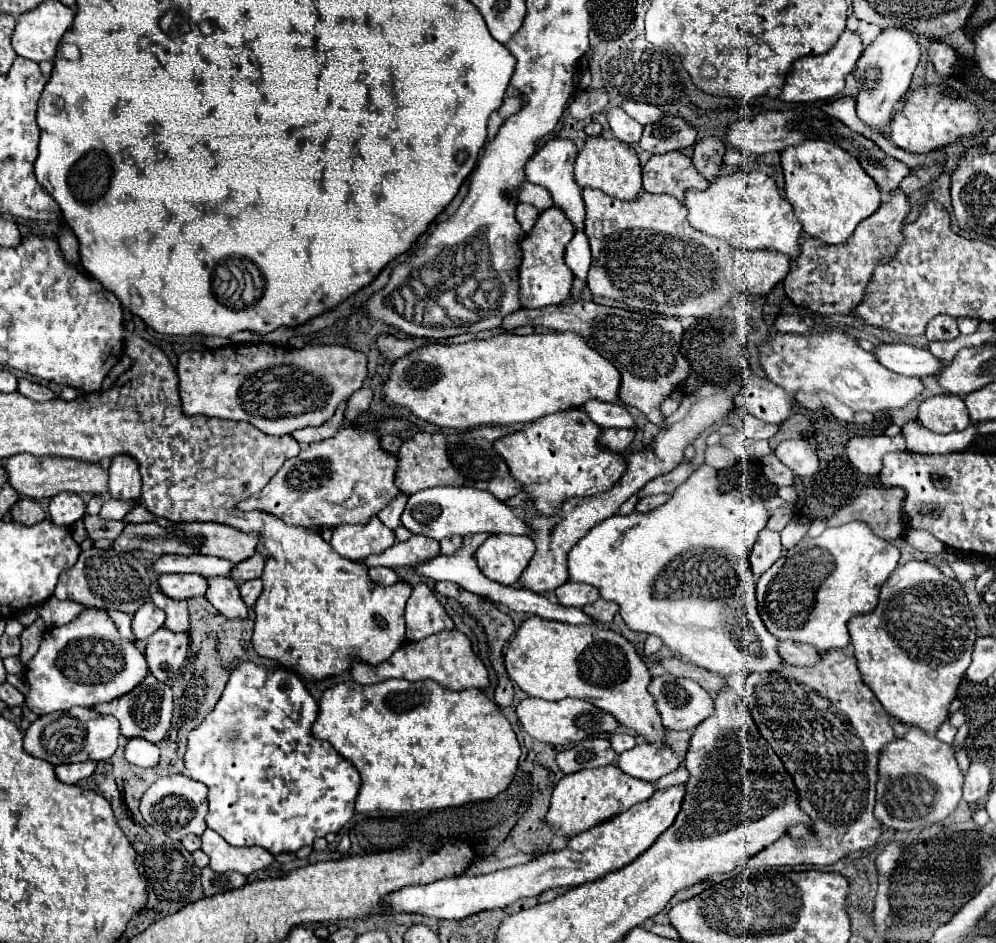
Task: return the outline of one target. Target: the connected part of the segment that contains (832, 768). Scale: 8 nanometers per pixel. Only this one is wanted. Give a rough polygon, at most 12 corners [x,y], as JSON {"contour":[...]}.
{"contour":[[855,658],[747,676],[743,702],[813,822],[747,864],[877,844],[891,718]]}

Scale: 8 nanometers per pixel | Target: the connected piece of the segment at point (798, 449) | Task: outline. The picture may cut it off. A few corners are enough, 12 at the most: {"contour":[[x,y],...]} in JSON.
{"contour":[[781,442],[775,456],[799,476],[819,468],[815,446]]}

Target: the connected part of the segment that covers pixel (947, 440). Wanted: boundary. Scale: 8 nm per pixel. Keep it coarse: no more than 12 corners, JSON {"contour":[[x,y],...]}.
{"contour":[[917,420],[903,426],[909,452],[949,454],[965,450],[977,436],[969,424],[961,432],[935,434]]}

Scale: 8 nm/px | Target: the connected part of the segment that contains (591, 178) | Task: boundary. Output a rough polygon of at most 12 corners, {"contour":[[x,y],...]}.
{"contour":[[589,138],[575,160],[579,188],[619,200],[643,192],[637,152]]}

